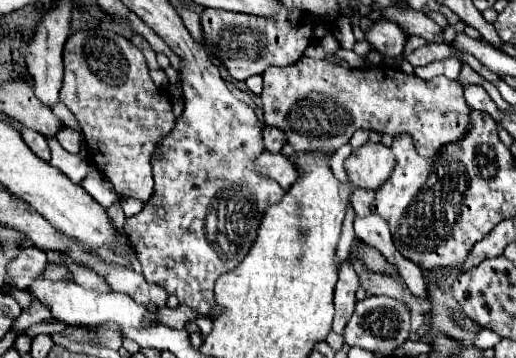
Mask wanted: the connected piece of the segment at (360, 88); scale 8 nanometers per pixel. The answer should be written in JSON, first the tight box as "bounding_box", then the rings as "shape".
{"bounding_box":[263,57,471,157],"shape":[[[301,57],[301,61],[297,61],[297,65],[289,65],[285,69],[277,69],[277,67],[269,67],[265,73],[263,73],[263,115],[265,115],[265,125],[271,125],[271,127],[279,127],[285,135],[287,135],[287,141],[293,145],[295,153],[303,153],[303,151],[317,151],[317,153],[335,153],[339,147],[343,147],[345,143],[349,143],[349,139],[353,137],[353,133],[357,129],[369,129],[369,131],[377,131],[377,133],[387,133],[387,135],[411,135],[413,143],[415,143],[415,149],[419,151],[421,157],[433,157],[441,147],[445,147],[447,143],[455,143],[459,141],[461,137],[465,137],[465,133],[471,129],[471,123],[469,123],[469,107],[463,99],[463,87],[461,83],[453,83],[449,81],[447,77],[435,77],[435,79],[421,79],[417,75],[407,75],[403,71],[397,71],[393,67],[367,67],[367,69],[345,69],[341,65],[335,65],[331,61],[317,61],[317,59],[309,59],[309,57]]]}

